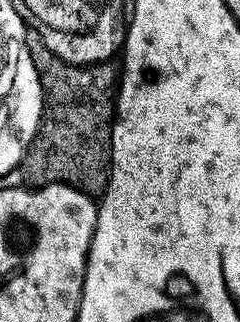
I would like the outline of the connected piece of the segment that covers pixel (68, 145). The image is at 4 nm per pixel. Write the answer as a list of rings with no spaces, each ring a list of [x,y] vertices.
[[[30,31],[27,35],[27,42],[33,45],[33,61],[37,61],[37,69],[41,69],[41,77],[45,77],[45,89],[49,89],[49,113],[46,113],[45,124],[42,125],[41,137],[38,138],[37,145],[33,145],[25,154],[23,162],[23,177],[30,186],[40,187],[43,185],[70,185],[73,189],[78,189],[80,193],[87,193],[90,197],[97,199],[105,192],[109,186],[109,170],[111,168],[111,154],[106,150],[106,138],[109,136],[109,103],[115,99],[115,94],[119,88],[119,73],[115,68],[112,69],[112,64],[98,63],[92,67],[82,67],[80,65],[68,65],[63,59],[59,59],[50,49],[43,43],[43,39],[38,33]]]

